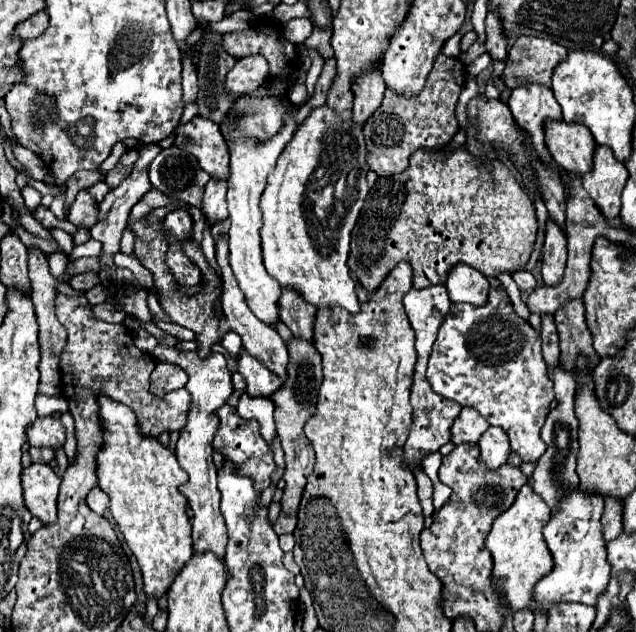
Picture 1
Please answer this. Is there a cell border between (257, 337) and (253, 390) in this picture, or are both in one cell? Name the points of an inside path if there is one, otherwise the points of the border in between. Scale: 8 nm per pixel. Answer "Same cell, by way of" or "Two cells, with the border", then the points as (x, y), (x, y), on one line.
Two cells, with the border (243, 351), (246, 351), (247, 355), (253, 356), (262, 366), (277, 374), (283, 381)

